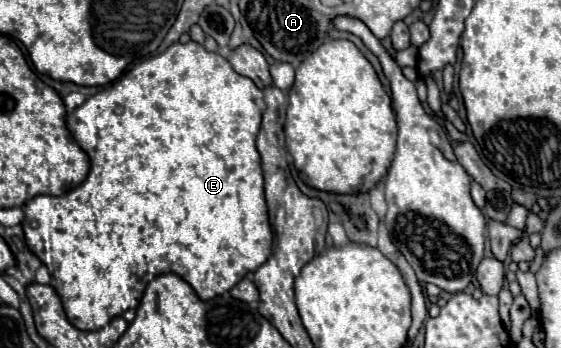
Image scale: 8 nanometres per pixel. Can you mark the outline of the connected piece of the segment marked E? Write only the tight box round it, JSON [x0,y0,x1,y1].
[22,42,274,330]

